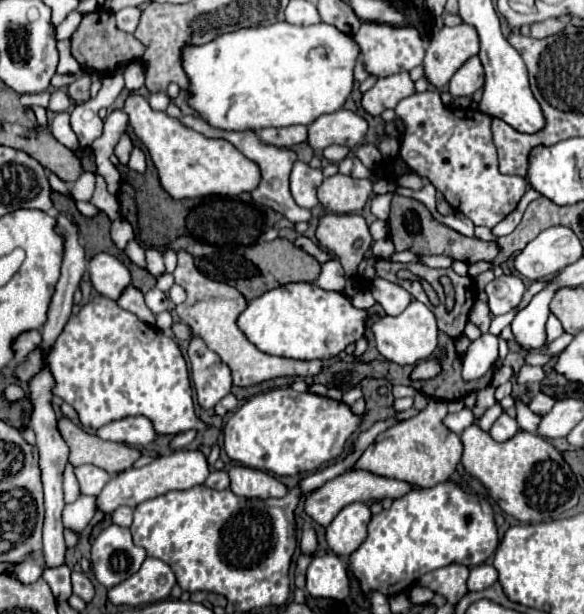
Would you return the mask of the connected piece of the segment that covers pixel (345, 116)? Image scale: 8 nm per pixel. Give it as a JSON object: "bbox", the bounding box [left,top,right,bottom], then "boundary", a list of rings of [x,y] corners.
{"bbox":[308,110,368,150],"boundary":[[[338,110],[316,118],[308,126],[308,144],[312,150],[324,150],[332,144],[342,144],[354,148],[364,142],[368,124],[364,118],[350,110]]]}

